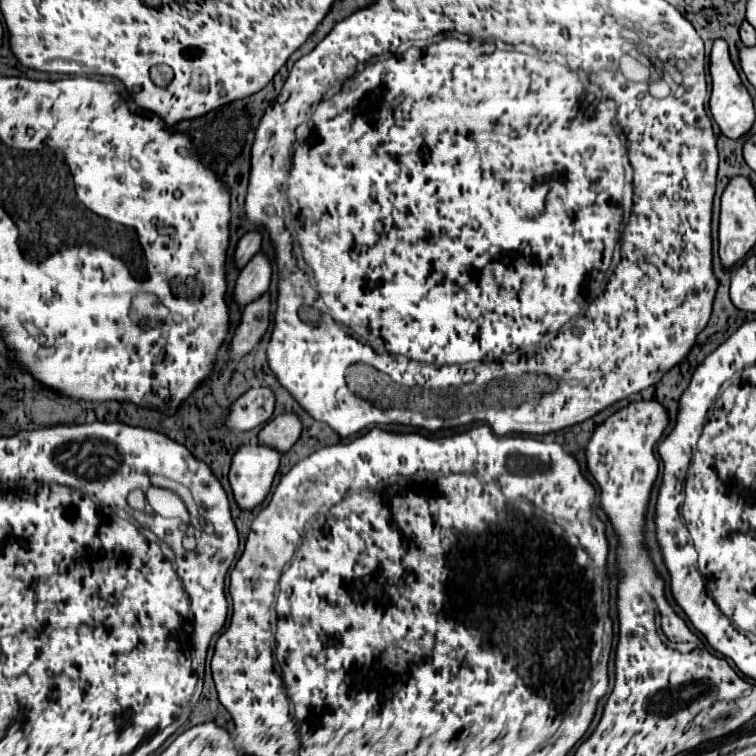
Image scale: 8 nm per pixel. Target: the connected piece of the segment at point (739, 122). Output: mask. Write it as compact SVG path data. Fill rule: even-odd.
M715 39L715 43L713 43L711 55L709 55L709 75L711 75L711 99L709 99L711 115L713 115L713 119L719 125L723 135L727 135L731 139L739 139L741 135L745 135L751 129L753 119L755 119L755 111L753 111L751 95L745 89L735 65L729 59L725 39Z

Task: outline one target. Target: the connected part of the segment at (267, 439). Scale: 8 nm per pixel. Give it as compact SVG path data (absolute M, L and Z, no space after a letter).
M285 413L285 415L279 415L279 417L271 419L269 423L265 423L265 427L257 435L257 441L259 441L259 445L285 453L299 439L299 435L301 435L299 417L293 413Z

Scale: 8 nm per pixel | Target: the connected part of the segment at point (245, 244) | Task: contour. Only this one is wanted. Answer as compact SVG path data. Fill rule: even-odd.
M251 231L251 233L245 233L237 247L235 247L235 253L233 253L233 267L235 269L243 269L245 263L249 263L249 259L259 251L261 247L261 235Z

